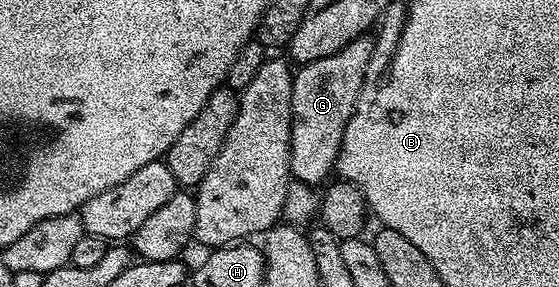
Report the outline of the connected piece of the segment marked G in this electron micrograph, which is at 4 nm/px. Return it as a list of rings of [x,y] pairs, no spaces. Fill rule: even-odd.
[[[364,35],[341,47],[341,51],[325,55],[320,61],[299,65],[294,70],[291,79],[291,175],[296,182],[319,187],[332,176],[339,150],[343,148],[345,127],[357,107],[374,50],[375,37]]]

